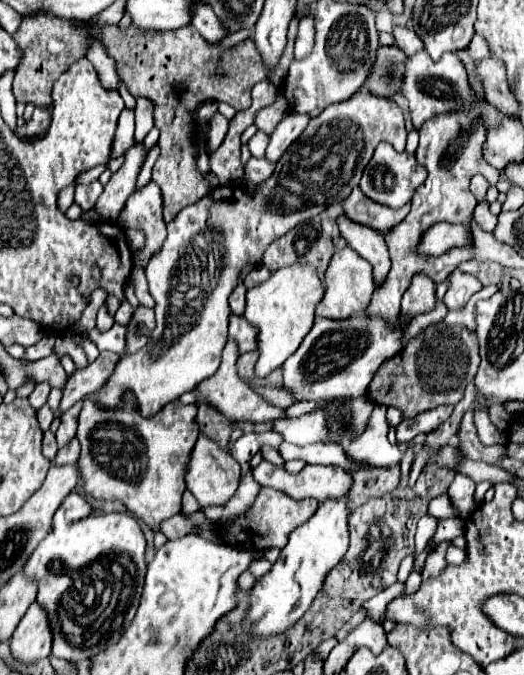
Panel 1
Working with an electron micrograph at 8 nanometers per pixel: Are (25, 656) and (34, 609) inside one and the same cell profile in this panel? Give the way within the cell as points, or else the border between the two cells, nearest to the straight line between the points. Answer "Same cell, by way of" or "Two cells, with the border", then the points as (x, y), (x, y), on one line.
Same cell, by way of (29, 633)

